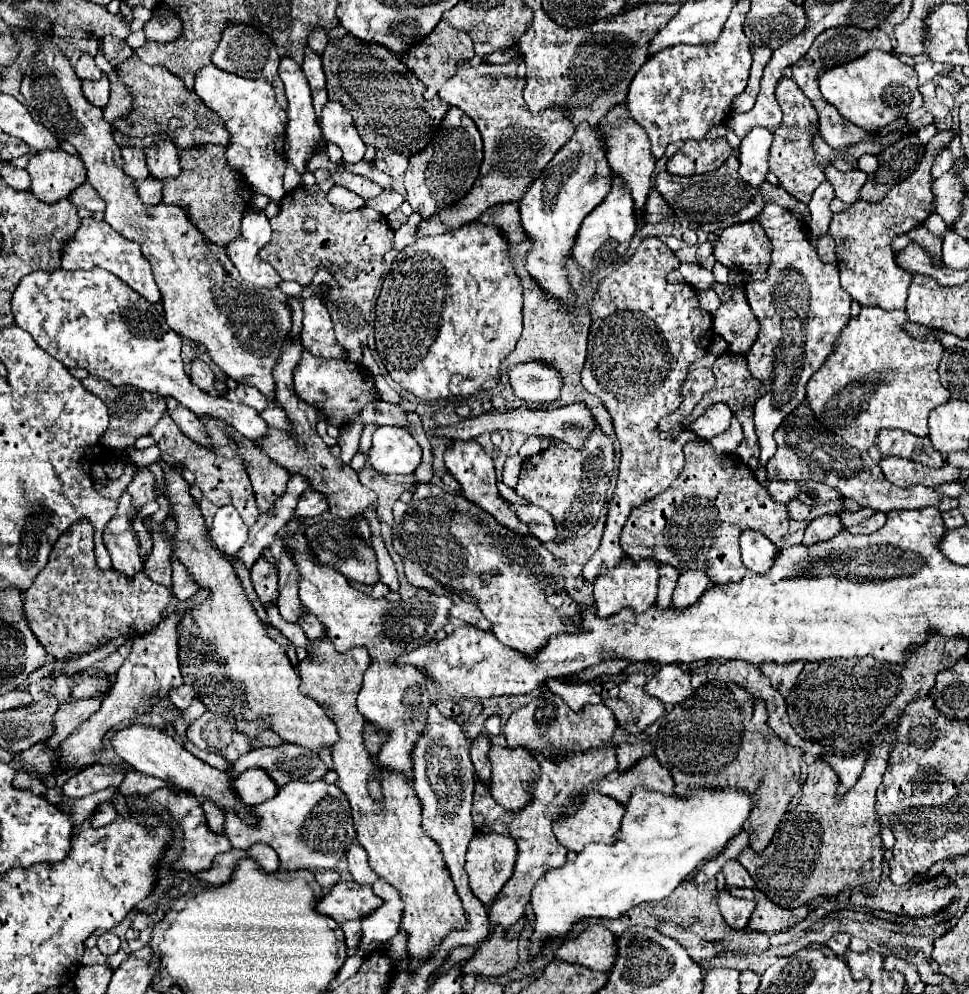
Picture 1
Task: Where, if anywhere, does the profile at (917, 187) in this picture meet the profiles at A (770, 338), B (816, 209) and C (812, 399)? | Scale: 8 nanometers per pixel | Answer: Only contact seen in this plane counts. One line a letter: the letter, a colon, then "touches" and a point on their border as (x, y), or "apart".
A: touches (840, 283)
B: touches (829, 223)
C: touches (882, 308)

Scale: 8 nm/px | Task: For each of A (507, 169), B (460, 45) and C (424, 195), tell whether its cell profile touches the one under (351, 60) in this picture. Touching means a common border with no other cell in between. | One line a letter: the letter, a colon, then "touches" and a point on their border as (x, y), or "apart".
A: touches (444, 100)
B: touches (416, 77)
C: touches (435, 137)

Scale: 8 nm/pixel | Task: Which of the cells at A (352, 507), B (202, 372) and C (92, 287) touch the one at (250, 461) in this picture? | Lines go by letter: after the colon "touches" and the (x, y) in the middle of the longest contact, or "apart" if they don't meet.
A: touches (270, 458)
B: apart
C: touches (241, 434)

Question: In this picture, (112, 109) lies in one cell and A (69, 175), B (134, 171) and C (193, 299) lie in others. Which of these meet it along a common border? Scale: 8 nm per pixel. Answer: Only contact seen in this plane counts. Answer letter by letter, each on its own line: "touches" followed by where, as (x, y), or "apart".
A: apart
B: apart
C: touches (104, 118)

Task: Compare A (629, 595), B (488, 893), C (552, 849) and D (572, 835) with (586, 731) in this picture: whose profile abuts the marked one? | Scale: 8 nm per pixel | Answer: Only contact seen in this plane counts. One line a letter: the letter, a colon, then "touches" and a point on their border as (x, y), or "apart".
A: apart
B: apart
C: touches (569, 754)
D: apart

